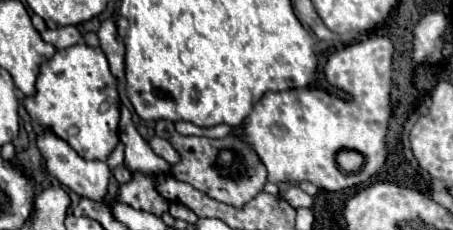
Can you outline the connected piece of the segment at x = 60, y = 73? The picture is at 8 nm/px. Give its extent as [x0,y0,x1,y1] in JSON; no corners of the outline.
[22,43,120,161]

